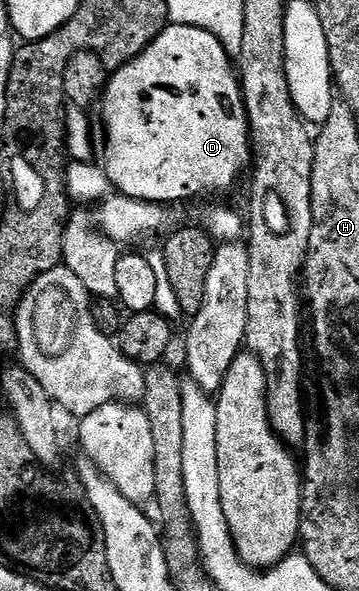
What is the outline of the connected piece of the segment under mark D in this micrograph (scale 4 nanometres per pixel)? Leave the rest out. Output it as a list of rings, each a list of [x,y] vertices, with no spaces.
[[[175,23],[167,25],[143,51],[128,65],[124,65],[109,76],[105,94],[100,100],[102,119],[106,122],[106,171],[105,178],[110,180],[111,188],[119,195],[130,199],[143,199],[146,203],[175,205],[181,199],[194,199],[197,195],[214,195],[217,191],[230,191],[234,182],[242,175],[242,170],[252,163],[250,150],[250,125],[246,122],[246,112],[242,105],[242,84],[238,82],[235,64],[232,57],[220,45],[220,41],[212,33],[204,29],[196,29],[188,25]]]

